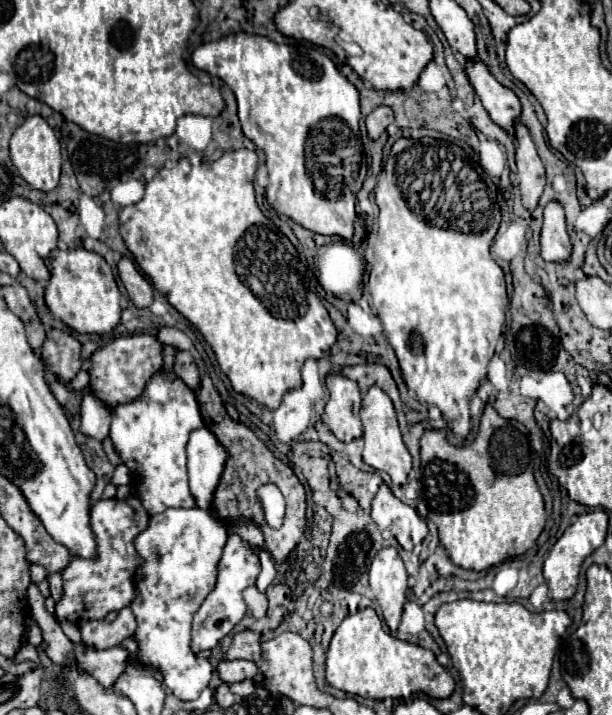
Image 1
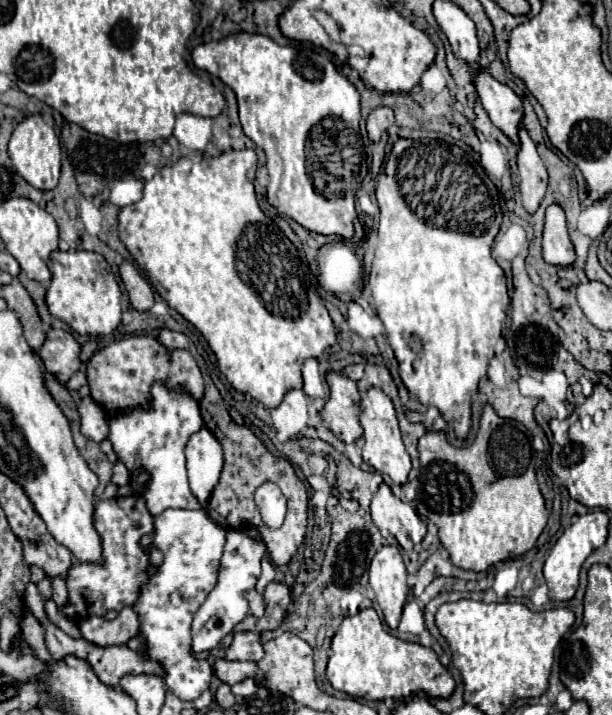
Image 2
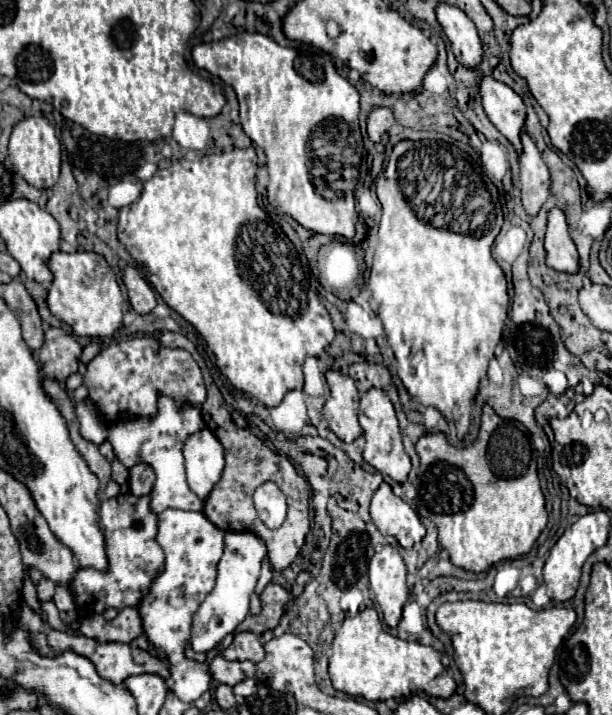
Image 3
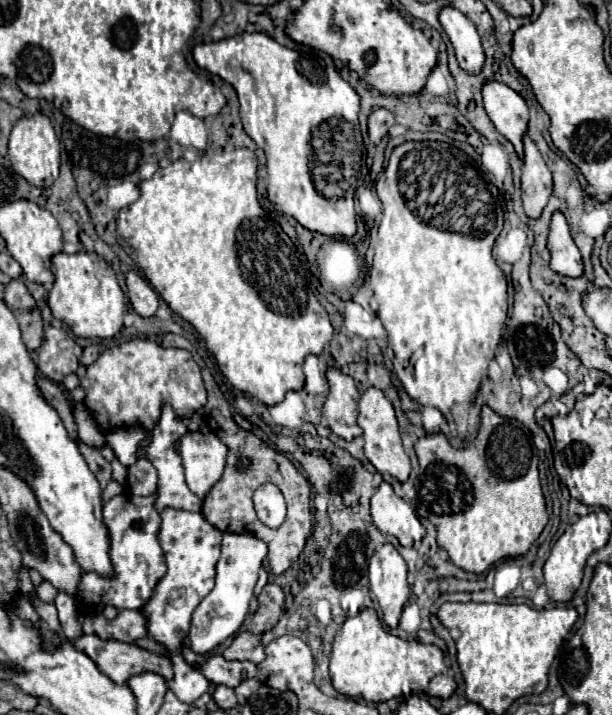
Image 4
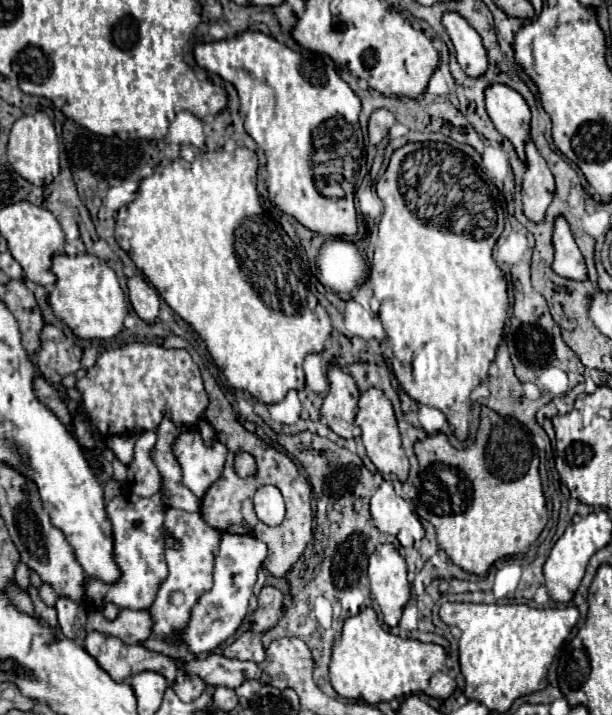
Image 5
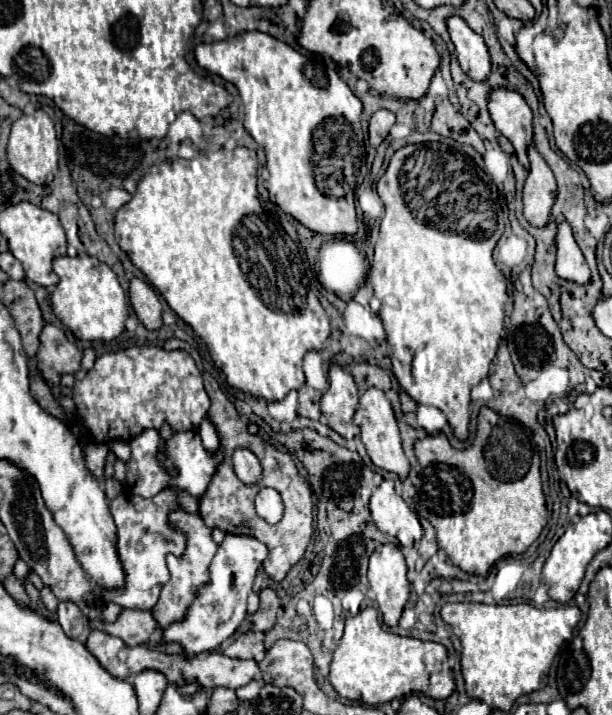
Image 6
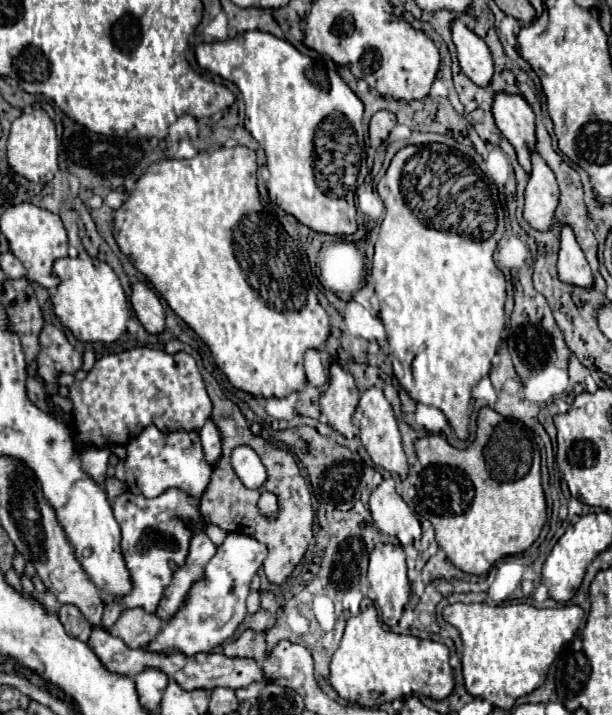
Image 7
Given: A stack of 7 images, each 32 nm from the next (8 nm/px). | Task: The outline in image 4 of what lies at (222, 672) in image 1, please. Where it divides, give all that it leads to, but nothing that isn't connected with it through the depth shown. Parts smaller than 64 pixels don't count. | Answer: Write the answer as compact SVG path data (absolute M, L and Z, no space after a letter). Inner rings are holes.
M208 656L200 664L196 664L200 672L208 678L212 684L224 684L228 688L236 688L242 680L256 678L258 668L254 662L240 662L240 660L226 660L224 656Z

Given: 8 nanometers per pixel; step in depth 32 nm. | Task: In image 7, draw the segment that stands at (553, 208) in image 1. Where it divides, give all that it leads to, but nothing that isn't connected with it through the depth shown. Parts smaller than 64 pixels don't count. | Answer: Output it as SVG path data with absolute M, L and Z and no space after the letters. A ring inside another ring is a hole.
M564 226L560 234L560 256L558 256L558 274L560 280L580 288L592 288L594 278L588 266L588 260L578 246L572 228Z

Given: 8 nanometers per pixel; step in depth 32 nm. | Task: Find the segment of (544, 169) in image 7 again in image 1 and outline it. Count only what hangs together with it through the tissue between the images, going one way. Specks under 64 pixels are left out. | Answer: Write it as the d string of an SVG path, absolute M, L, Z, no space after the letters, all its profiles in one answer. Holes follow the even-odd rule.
M516 124L516 166L520 178L522 204L532 212L536 210L538 200L544 192L546 172L530 138L530 132L528 128L524 128L524 124Z

